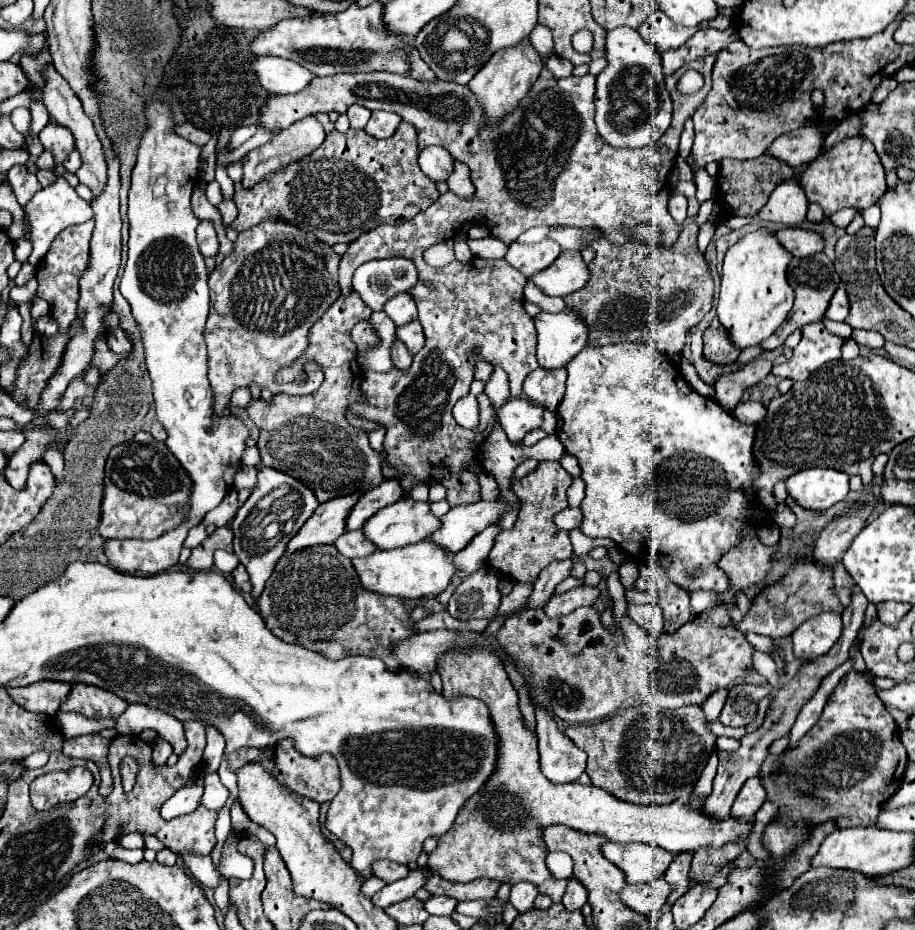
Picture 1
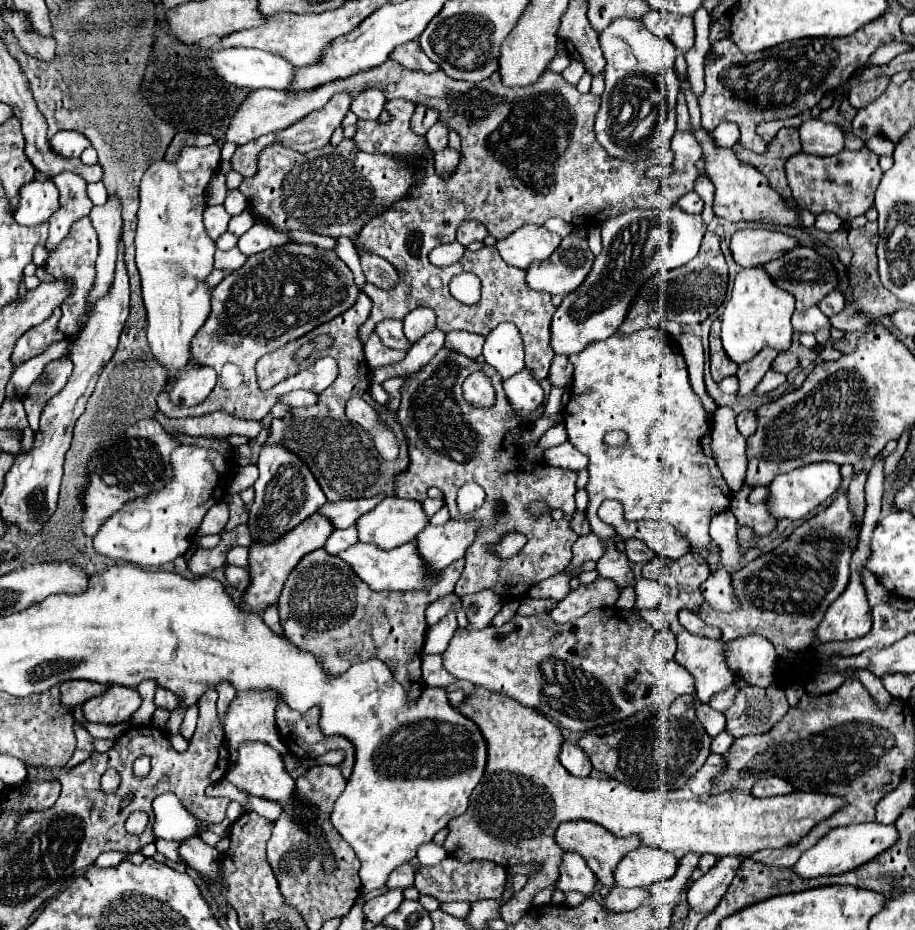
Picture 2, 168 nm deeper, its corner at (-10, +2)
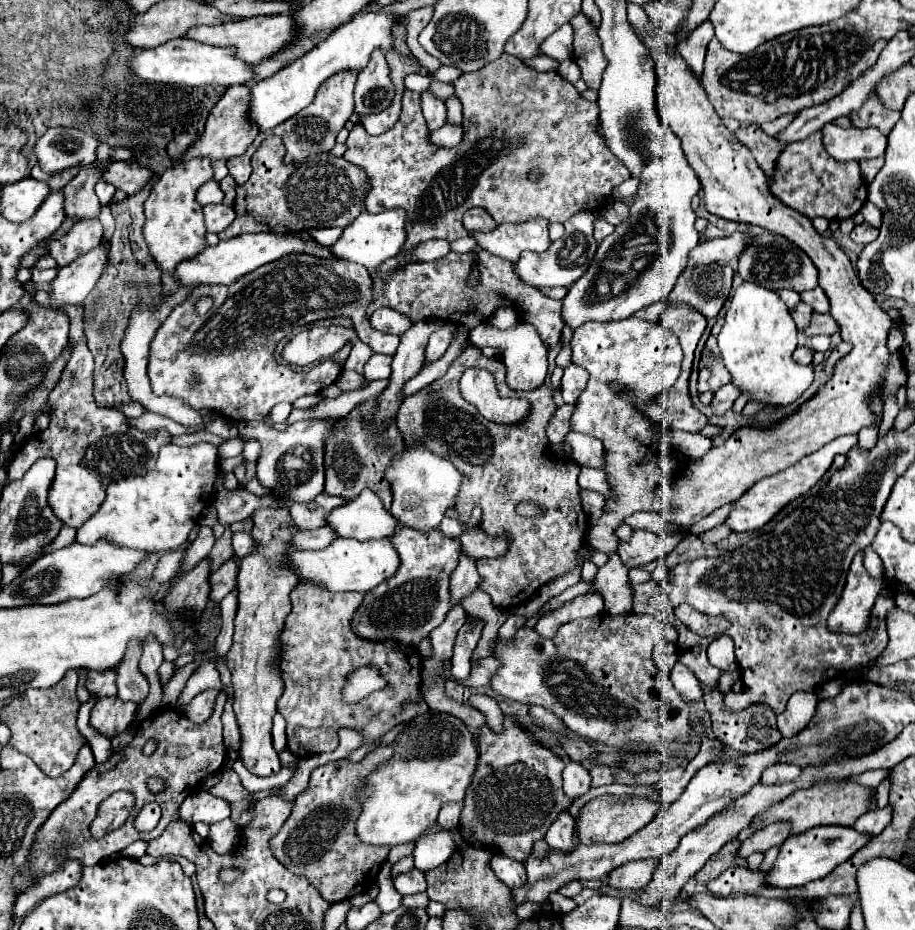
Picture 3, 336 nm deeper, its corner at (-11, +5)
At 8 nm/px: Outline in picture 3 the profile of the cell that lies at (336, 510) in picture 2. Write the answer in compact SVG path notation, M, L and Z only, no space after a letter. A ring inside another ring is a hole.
M321 494L313 502L293 504L289 508L289 512L291 512L293 522L295 522L297 528L301 528L301 530L313 530L313 528L319 528L319 526L327 526L325 524L325 516L329 512L333 512L333 508L337 508L339 504L347 504L347 500Z

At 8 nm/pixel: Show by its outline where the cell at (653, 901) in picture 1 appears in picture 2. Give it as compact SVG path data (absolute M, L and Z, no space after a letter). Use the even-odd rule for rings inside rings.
M614 887L610 891L608 897L604 897L602 907L610 913L624 913L624 911L632 911L636 907L640 907L640 903L644 903L644 899L648 899L648 891L646 889L624 889L624 887Z

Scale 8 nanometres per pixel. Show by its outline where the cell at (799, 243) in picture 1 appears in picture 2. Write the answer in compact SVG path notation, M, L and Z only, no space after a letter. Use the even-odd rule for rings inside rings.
M746 227L732 235L730 253L740 267L756 267L778 259L778 255L784 255L784 251L790 251L796 245L794 237L788 237L776 229Z

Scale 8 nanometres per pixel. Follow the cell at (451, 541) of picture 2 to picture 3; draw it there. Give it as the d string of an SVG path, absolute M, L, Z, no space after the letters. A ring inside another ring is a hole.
M401 528L393 536L401 566L395 576L365 594L363 604L353 616L353 630L367 640L395 640L401 644L419 644L429 636L449 612L449 574L457 568L461 556L459 538L445 536L439 528L433 532L413 532Z

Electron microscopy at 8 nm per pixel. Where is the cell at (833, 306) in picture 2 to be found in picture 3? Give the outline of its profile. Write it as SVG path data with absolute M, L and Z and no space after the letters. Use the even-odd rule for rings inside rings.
M815 288L815 290L809 290L809 292L801 292L801 298L815 312L829 312L829 298L825 296L825 292L821 288Z

